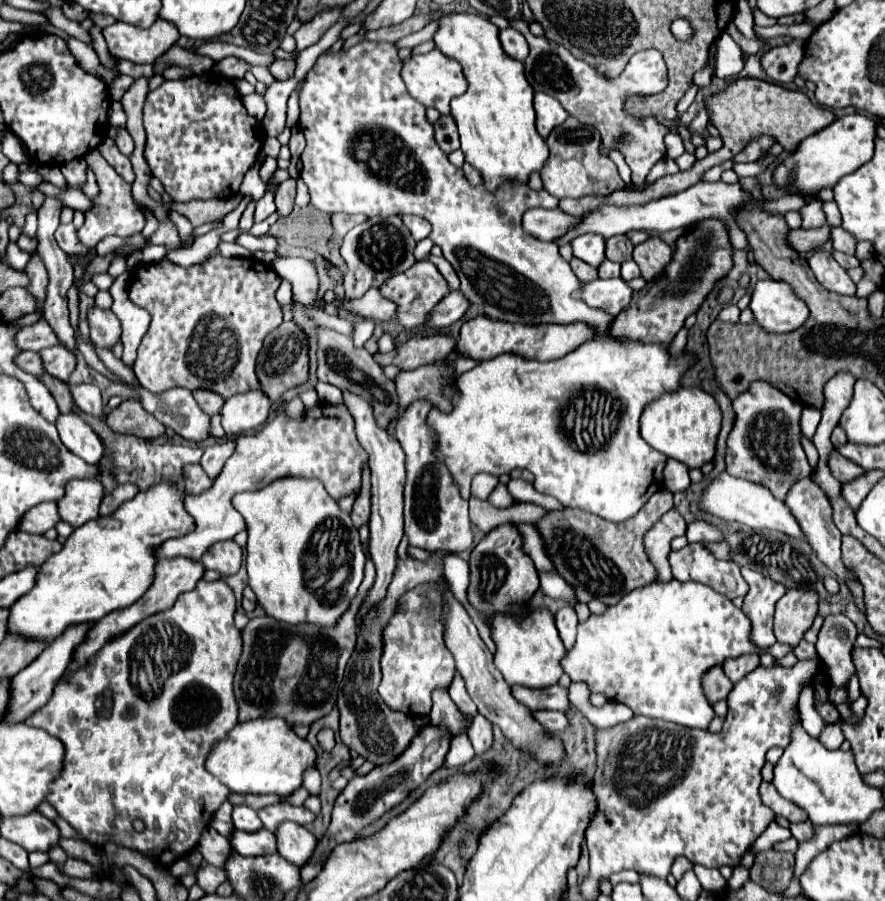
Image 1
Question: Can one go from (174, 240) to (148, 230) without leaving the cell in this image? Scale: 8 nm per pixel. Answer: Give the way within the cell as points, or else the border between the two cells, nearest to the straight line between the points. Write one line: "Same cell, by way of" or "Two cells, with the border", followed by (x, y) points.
Two cells, with the border (149, 238), (150, 236), (152, 236), (152, 234), (156, 232), (156, 230), (158, 230), (159, 226), (161, 225), (157, 217), (155, 216), (154, 212)

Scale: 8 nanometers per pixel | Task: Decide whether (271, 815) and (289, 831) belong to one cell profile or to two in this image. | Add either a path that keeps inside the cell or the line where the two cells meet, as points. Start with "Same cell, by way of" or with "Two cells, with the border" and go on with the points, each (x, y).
Two cells, with the border (275, 832), (277, 830), (277, 827), (280, 827), (280, 824), (282, 822), (287, 821), (297, 822), (298, 824), (307, 827)

